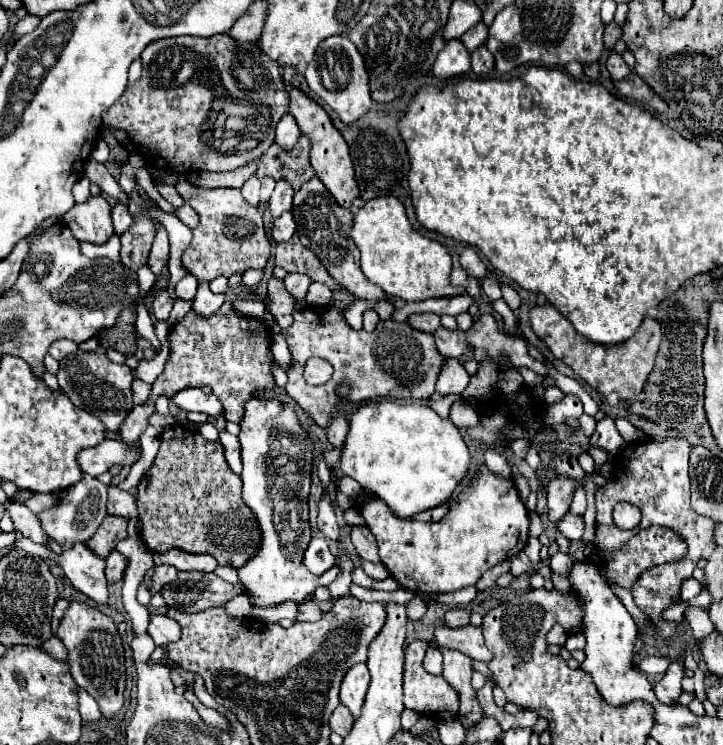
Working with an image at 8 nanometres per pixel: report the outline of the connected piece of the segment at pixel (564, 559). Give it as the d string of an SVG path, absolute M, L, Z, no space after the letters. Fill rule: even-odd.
M558 551L550 557L550 569L558 575L568 575L568 571L572 569L572 559L566 553Z

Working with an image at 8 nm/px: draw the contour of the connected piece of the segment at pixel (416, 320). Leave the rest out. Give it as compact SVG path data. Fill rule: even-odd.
M422 313L422 315L410 315L410 325L414 329L420 329L420 331L428 331L428 333L434 333L438 327L440 327L440 315L432 315L432 313Z

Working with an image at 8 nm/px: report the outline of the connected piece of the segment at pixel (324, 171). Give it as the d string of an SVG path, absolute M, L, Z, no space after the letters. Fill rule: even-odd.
M300 89L290 91L290 113L294 115L302 135L308 135L312 139L310 163L312 163L318 179L326 185L326 189L334 195L334 199L342 207L348 209L350 203L358 197L358 185L356 185L356 179L354 179L354 167L352 167L350 151L348 151L348 145L344 143L344 137L340 135L340 131L336 131L328 113Z

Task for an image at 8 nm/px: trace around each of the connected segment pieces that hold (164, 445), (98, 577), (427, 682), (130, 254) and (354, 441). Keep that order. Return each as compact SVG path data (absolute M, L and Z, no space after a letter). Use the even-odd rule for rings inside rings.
M172 425L160 435L160 451L152 467L138 483L138 511L142 519L140 537L150 551L166 553L168 549L182 549L186 553L208 553L218 565L242 567L260 545L260 529L254 515L242 501L242 479L232 473L226 463L220 441L208 441L198 431L182 425Z
M26 537L16 539L13 544L17 549L58 563L64 575L72 581L72 585L78 591L82 591L96 603L102 605L106 603L108 599L108 581L104 575L106 563L104 559L96 557L96 553L92 553L86 543L76 543L76 547L68 547L68 551L62 551L60 555L52 553L49 549L35 548L35 543Z
M414 639L408 647L406 647L406 661L404 661L404 705L412 711L416 711L418 715L426 715L432 719L452 719L458 713L458 695L452 687L448 687L448 683L444 681L444 677L438 675L430 675L428 671L424 671L422 667L422 659L424 653L428 649L426 641Z
M136 217L132 227L120 237L120 261L134 271L146 265L155 234L156 228L150 217Z
M368 403L362 405L350 419L350 431L342 449L344 475L356 479L364 491L370 491L384 499L388 507L400 517L412 517L416 513L434 509L450 499L456 485L466 477L470 467L470 451L464 443L458 427L450 419L442 419L436 411L420 403Z

